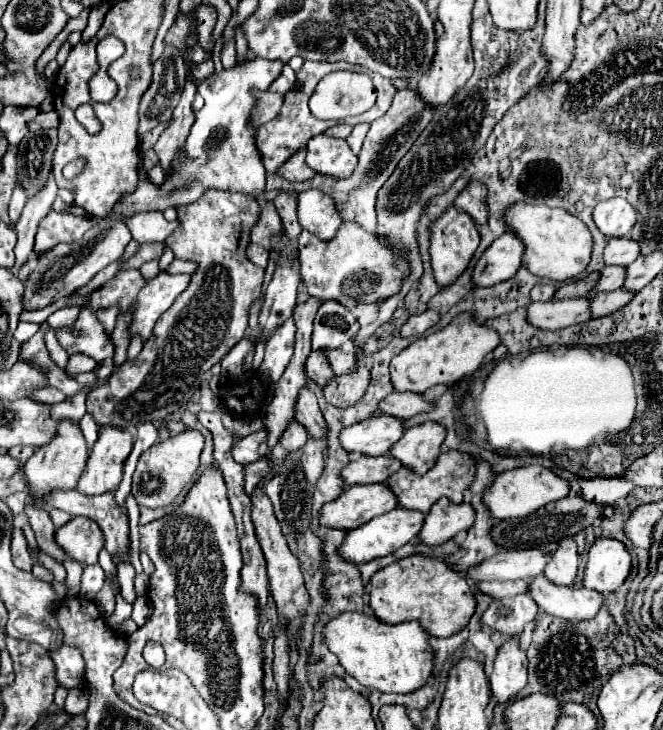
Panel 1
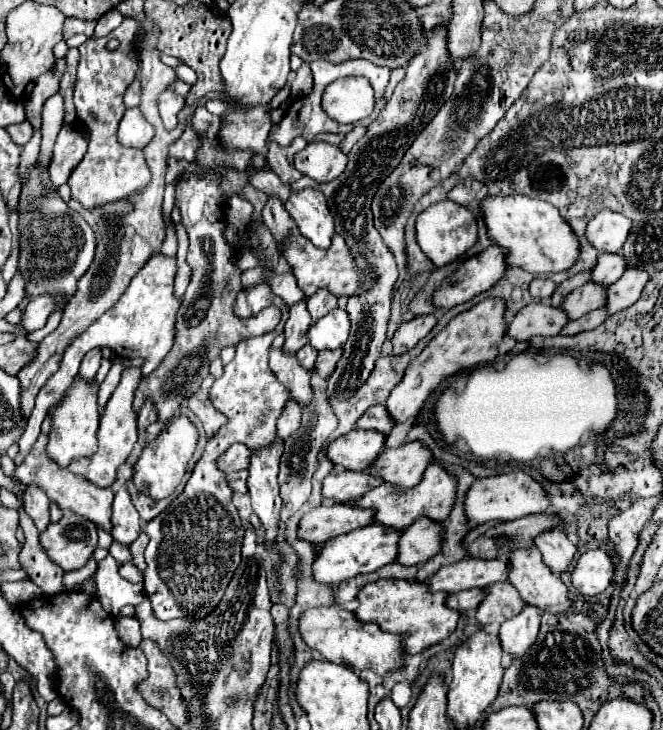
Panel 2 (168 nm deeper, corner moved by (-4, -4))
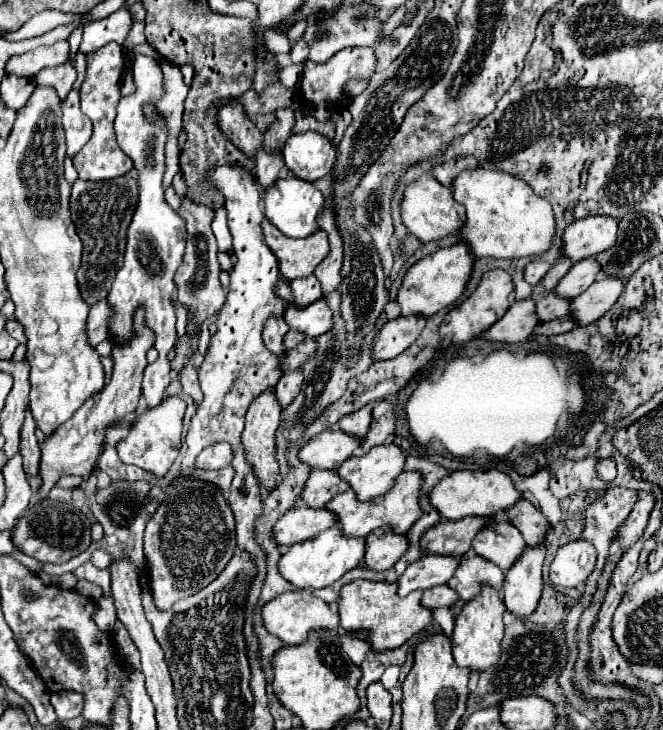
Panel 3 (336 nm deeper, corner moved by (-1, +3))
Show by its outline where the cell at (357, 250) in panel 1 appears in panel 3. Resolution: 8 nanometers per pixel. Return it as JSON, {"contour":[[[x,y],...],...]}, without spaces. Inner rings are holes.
{"contour":[[[270,220],[262,222],[262,230],[268,248],[278,258],[280,274],[288,280],[310,276],[330,250],[324,230],[308,238],[286,238]]]}

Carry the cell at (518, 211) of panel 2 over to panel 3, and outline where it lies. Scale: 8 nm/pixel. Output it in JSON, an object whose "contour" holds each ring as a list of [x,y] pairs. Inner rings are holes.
{"contour":[[[476,168],[462,172],[454,180],[452,192],[466,208],[466,224],[460,234],[476,258],[540,256],[552,246],[556,234],[554,210],[524,180],[498,170]]]}

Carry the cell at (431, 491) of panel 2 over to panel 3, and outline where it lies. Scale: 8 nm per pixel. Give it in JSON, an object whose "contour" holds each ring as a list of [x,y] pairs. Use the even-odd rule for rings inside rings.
{"contour":[[[412,470],[402,472],[398,476],[396,486],[384,496],[378,496],[378,498],[372,498],[366,502],[358,502],[358,498],[354,498],[354,490],[346,490],[346,492],[334,496],[334,500],[330,500],[326,504],[326,508],[338,516],[338,524],[344,530],[344,536],[366,536],[372,530],[382,528],[386,524],[390,524],[396,534],[406,534],[412,528],[412,524],[422,516],[420,484],[422,484],[422,474],[412,472]]]}

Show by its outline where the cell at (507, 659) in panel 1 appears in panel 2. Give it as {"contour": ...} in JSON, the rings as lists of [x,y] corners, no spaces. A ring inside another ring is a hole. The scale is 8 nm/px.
{"contour":[[[525,605],[523,611],[515,617],[511,617],[509,621],[505,621],[499,629],[499,639],[503,649],[509,655],[521,655],[529,649],[529,645],[533,645],[537,633],[539,633],[539,609],[533,605]]]}

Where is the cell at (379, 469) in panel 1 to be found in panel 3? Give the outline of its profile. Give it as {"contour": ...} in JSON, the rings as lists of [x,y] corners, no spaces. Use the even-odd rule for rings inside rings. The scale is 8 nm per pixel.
{"contour":[[[312,470],[306,490],[302,492],[302,500],[310,508],[324,508],[334,494],[340,494],[348,488],[350,486],[346,486],[346,482],[342,482],[342,478],[338,478],[338,474],[332,470]]]}

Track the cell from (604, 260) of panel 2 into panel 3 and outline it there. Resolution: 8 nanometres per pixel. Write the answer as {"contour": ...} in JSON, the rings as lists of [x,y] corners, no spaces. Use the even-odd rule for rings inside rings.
{"contour":[[[586,258],[582,262],[576,262],[570,272],[560,280],[560,284],[554,288],[556,294],[560,294],[562,298],[574,298],[578,294],[582,294],[588,286],[592,286],[592,282],[598,280],[600,276],[600,266],[596,262],[596,258]]]}

